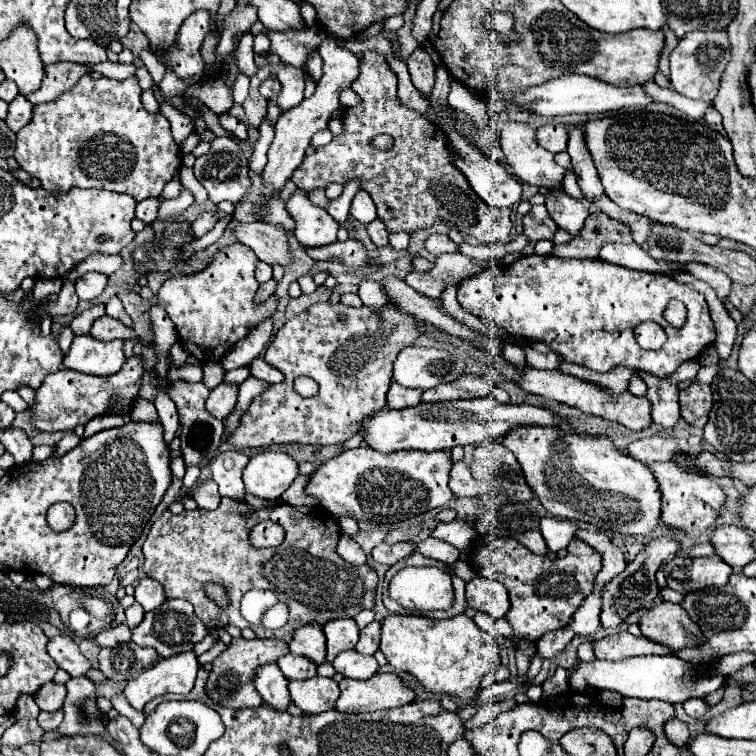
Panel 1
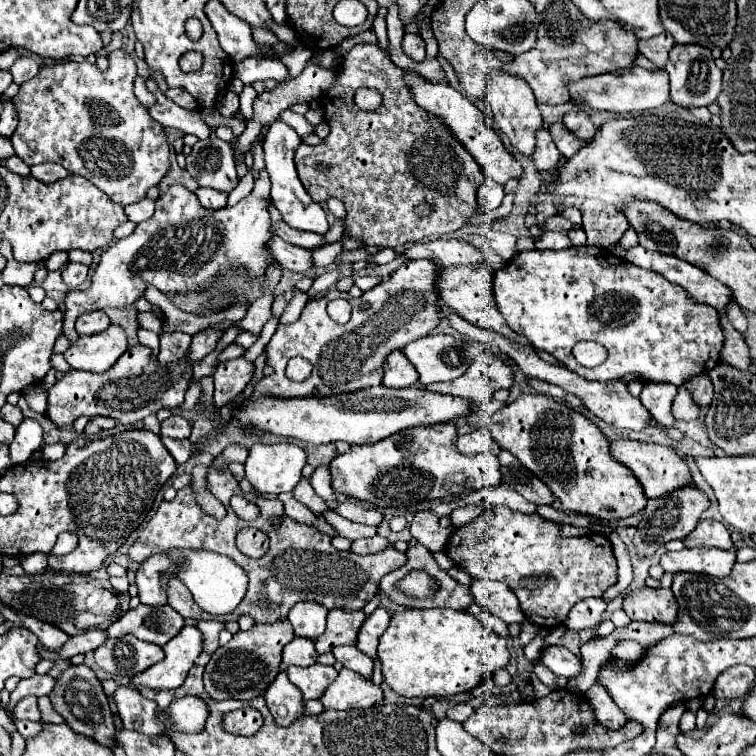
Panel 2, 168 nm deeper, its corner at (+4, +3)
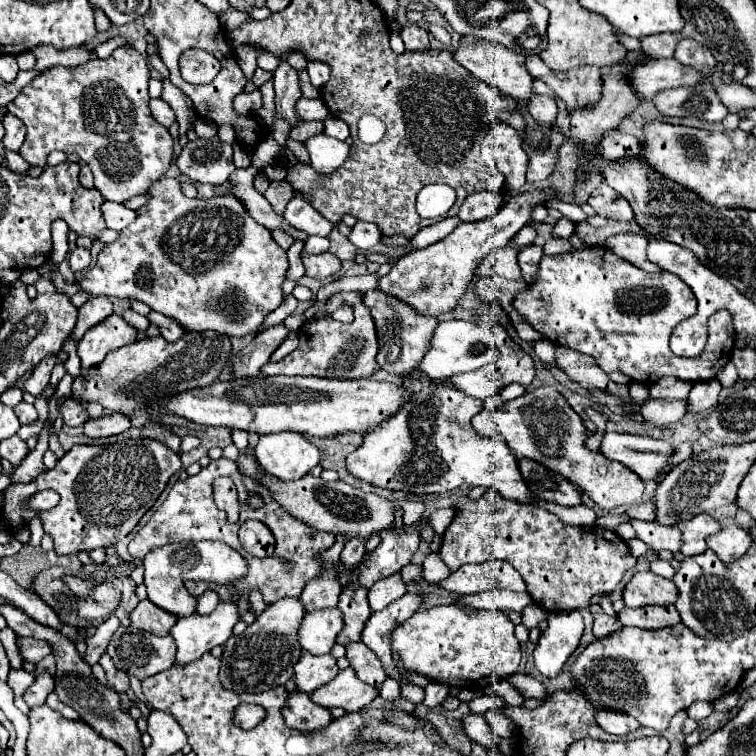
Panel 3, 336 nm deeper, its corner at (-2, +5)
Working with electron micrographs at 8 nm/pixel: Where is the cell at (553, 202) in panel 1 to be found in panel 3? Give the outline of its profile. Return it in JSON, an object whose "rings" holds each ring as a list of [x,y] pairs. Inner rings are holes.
{"rings":[[[532,92],[532,96],[528,98],[526,108],[532,114],[532,118],[536,118],[540,124],[554,124],[556,122],[558,106],[556,106],[556,100],[550,98],[550,96]]]}

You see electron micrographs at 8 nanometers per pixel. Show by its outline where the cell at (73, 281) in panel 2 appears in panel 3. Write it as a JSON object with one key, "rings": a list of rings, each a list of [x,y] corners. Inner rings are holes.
{"rings":[[[76,246],[76,248],[70,252],[70,268],[72,268],[74,272],[80,272],[80,270],[88,268],[88,264],[90,264],[90,250]]]}

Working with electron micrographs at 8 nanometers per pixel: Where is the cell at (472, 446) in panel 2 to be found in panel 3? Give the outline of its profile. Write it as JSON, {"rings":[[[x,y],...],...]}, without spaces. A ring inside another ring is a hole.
{"rings":[[[484,408],[482,412],[478,412],[474,418],[472,418],[472,426],[478,434],[482,436],[492,436],[494,434],[494,428],[490,424],[490,412]]]}

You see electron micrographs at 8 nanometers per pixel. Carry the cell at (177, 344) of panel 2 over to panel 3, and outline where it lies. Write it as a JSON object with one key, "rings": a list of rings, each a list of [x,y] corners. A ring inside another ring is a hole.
{"rings":[[[150,312],[150,316],[148,316],[148,320],[152,322],[152,324],[156,324],[158,328],[160,328],[160,334],[166,338],[166,340],[170,340],[170,342],[174,342],[176,338],[180,338],[182,334],[184,334],[184,330],[174,322],[174,320],[170,320],[170,318],[166,318],[164,314],[158,314],[158,312]]]}

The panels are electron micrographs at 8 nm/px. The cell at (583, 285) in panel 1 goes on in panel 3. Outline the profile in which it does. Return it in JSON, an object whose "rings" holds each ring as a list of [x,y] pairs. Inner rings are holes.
{"rings":[[[590,246],[590,248],[584,248],[584,250],[574,250],[574,252],[568,252],[568,254],[560,254],[560,256],[542,256],[540,272],[538,272],[538,276],[536,276],[536,282],[534,282],[532,286],[528,286],[526,290],[522,290],[522,292],[516,294],[516,298],[514,298],[514,308],[516,308],[518,312],[522,312],[522,316],[526,318],[526,322],[530,322],[530,326],[534,326],[538,332],[542,332],[542,336],[546,336],[546,340],[554,342],[556,346],[568,346],[568,348],[572,348],[572,350],[578,350],[578,352],[582,352],[582,354],[588,354],[588,356],[592,356],[592,358],[598,362],[598,366],[600,366],[604,372],[614,372],[614,370],[618,370],[618,372],[624,372],[630,380],[634,380],[634,382],[644,382],[644,384],[654,384],[654,382],[660,380],[662,376],[674,376],[674,378],[688,380],[688,382],[712,380],[712,378],[716,376],[716,368],[718,368],[720,364],[726,364],[726,362],[730,360],[732,350],[734,350],[734,338],[736,338],[734,328],[732,328],[732,316],[730,316],[730,312],[728,312],[728,310],[718,310],[718,312],[708,320],[708,332],[710,332],[710,334],[708,334],[708,344],[706,344],[704,352],[702,352],[698,358],[682,358],[682,356],[676,356],[676,354],[670,350],[670,346],[668,346],[670,334],[672,334],[672,330],[674,330],[682,320],[686,320],[686,318],[690,318],[690,316],[696,314],[696,298],[694,298],[690,286],[688,286],[686,282],[682,282],[676,274],[670,274],[670,272],[664,272],[664,270],[660,270],[660,272],[656,272],[656,274],[644,272],[644,270],[636,268],[634,264],[626,262],[624,258],[616,256],[612,250],[608,250],[608,248],[604,248],[604,246]]]}

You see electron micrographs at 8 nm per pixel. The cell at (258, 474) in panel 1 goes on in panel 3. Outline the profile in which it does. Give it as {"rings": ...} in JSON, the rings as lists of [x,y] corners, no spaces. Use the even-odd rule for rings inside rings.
{"rings":[[[298,432],[264,434],[254,448],[260,466],[282,480],[298,480],[306,476],[320,458],[320,450]]]}

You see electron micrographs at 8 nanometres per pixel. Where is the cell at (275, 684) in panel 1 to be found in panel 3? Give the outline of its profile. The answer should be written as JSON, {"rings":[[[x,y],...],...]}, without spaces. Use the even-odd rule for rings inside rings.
{"rings":[[[298,690],[290,692],[290,702],[284,706],[284,720],[286,726],[296,728],[300,732],[314,732],[322,726],[328,726],[334,718],[328,708],[318,706],[310,700],[308,694],[302,694]]]}

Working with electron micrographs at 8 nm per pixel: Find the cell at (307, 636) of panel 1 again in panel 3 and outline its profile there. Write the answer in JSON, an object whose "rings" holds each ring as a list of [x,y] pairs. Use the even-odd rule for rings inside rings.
{"rings":[[[334,542],[330,548],[322,550],[318,554],[322,572],[308,580],[300,598],[306,606],[306,612],[310,610],[320,610],[320,608],[330,608],[338,604],[342,584],[338,576],[338,562],[340,562],[340,552],[342,552],[342,542]]]}

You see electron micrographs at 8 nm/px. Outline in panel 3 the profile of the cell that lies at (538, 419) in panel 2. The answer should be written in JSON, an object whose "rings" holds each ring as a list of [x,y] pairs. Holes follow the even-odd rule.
{"rings":[[[542,386],[534,392],[526,392],[520,398],[506,402],[502,408],[492,412],[494,422],[498,424],[500,436],[506,440],[510,450],[516,456],[524,456],[544,464],[546,468],[562,474],[574,486],[578,486],[584,496],[604,510],[614,510],[626,504],[640,504],[644,482],[632,470],[626,470],[620,462],[610,462],[600,452],[590,452],[584,446],[588,436],[580,416],[566,404],[562,394],[556,388]]]}

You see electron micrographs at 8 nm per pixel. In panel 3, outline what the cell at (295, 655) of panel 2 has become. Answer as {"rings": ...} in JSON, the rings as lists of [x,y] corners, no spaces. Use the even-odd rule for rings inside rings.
{"rings":[[[338,606],[328,610],[308,612],[300,626],[302,648],[310,654],[326,654],[332,650],[338,632],[344,628],[342,612]]]}

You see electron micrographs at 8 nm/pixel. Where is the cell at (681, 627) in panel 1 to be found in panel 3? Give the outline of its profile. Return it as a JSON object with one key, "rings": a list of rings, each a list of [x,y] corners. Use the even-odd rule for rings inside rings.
{"rings":[[[638,572],[624,586],[622,600],[626,606],[650,606],[650,604],[674,604],[678,590],[672,580],[656,576],[654,572]]]}

